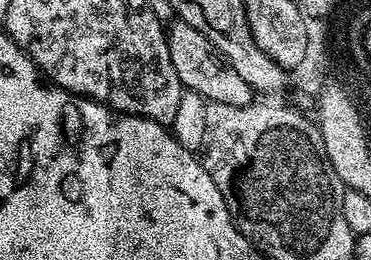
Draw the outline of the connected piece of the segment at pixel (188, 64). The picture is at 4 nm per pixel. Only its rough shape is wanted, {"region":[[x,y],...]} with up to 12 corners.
{"region":[[191,25],[167,27],[186,91],[227,105],[255,92]]}

